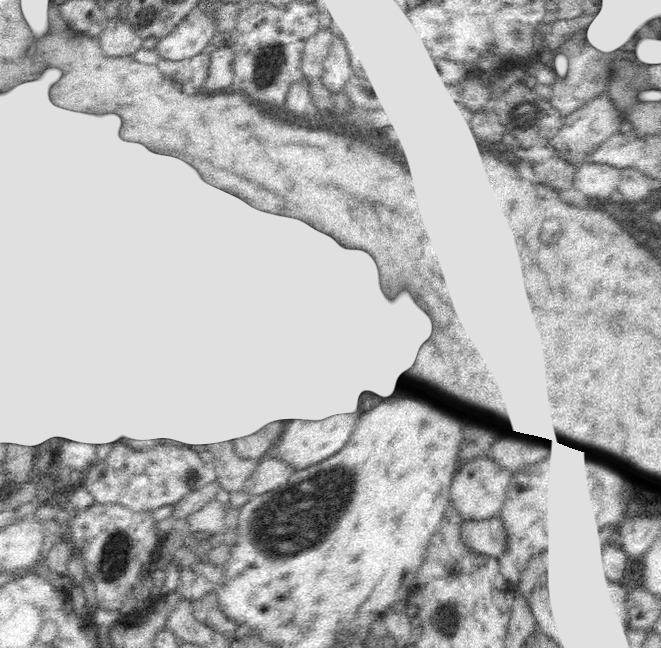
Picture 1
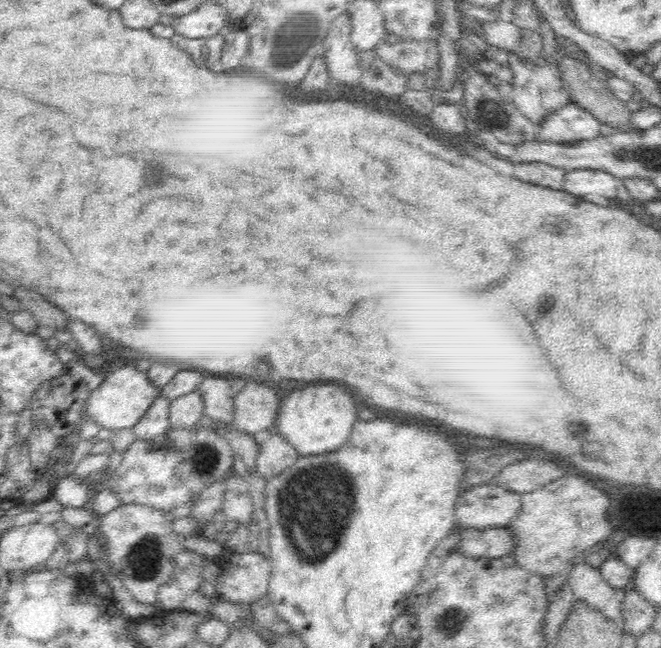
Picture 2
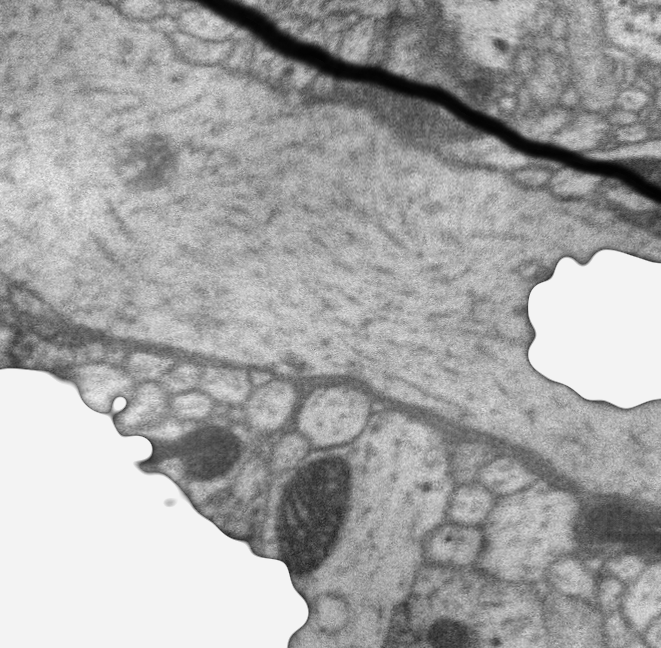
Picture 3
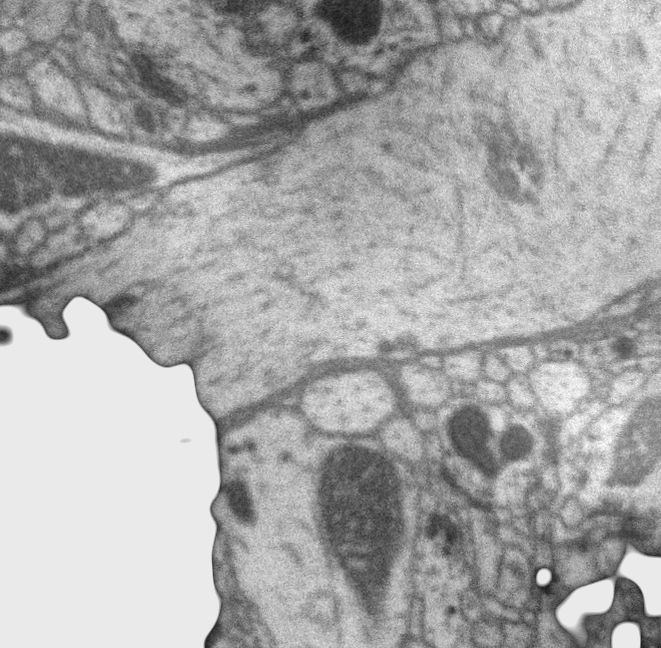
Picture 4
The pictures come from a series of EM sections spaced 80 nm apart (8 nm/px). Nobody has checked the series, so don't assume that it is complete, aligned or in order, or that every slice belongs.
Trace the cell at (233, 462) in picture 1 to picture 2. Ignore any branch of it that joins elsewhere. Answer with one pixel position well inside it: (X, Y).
(219, 399)

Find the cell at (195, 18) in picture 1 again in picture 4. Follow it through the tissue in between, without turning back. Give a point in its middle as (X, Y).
(467, 0)

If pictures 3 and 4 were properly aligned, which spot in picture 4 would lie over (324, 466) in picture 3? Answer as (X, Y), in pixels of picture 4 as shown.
(350, 455)

